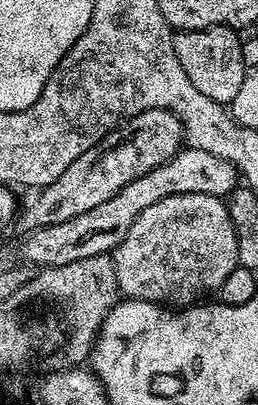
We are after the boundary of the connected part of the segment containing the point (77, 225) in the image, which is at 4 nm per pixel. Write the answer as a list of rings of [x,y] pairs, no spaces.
[[[183,148],[173,154],[164,164],[160,164],[160,168],[152,168],[152,172],[144,172],[144,176],[140,176],[140,180],[132,180],[132,184],[124,184],[124,188],[120,188],[120,192],[116,192],[116,196],[112,196],[112,200],[104,200],[104,204],[100,204],[88,212],[83,212],[81,216],[72,216],[72,220],[64,220],[64,224],[52,224],[48,228],[40,228],[36,232],[25,235],[21,242],[22,254],[27,259],[23,259],[31,267],[45,268],[60,264],[72,264],[72,260],[88,260],[88,256],[110,254],[122,243],[123,236],[136,220],[136,216],[140,216],[140,212],[144,212],[144,208],[156,204],[156,200],[164,200],[164,196],[176,196],[188,192],[200,192],[225,199],[226,194],[233,192],[237,182],[240,182],[240,171],[233,162],[224,160],[220,156],[214,156],[212,152]]]

